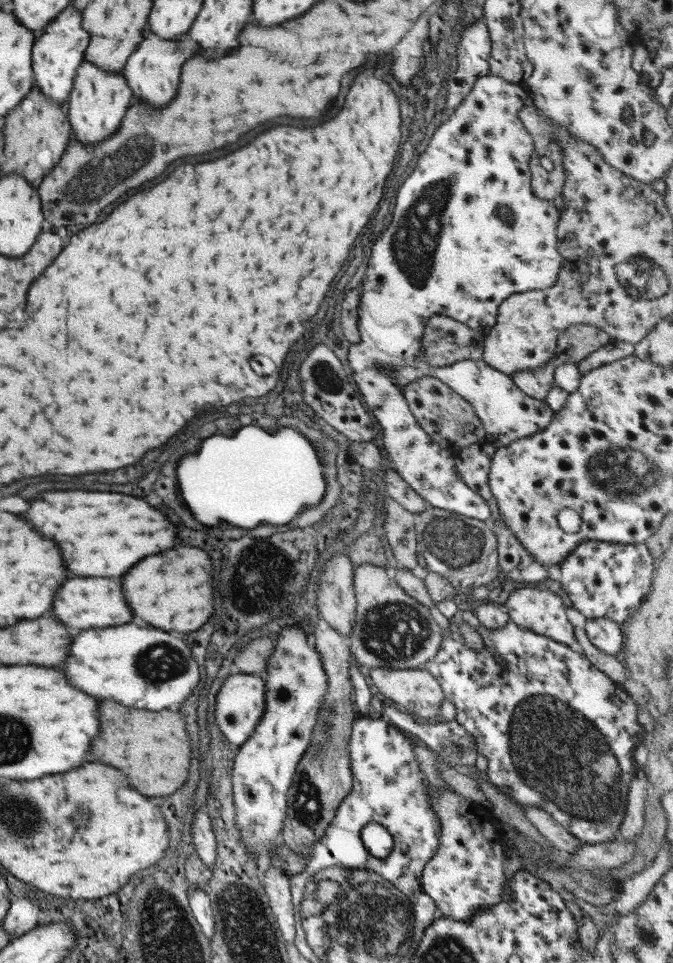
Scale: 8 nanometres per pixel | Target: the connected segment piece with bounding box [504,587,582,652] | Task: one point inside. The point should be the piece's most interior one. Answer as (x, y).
(543, 612)

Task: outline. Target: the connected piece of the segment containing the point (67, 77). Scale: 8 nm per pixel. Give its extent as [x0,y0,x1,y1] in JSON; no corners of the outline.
[32,6,90,105]

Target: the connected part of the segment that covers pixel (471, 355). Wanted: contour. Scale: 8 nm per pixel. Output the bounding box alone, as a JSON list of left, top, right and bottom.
[418,315,485,368]

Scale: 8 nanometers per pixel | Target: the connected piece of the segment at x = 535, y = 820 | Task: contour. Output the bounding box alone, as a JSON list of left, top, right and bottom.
[523,806,583,854]

